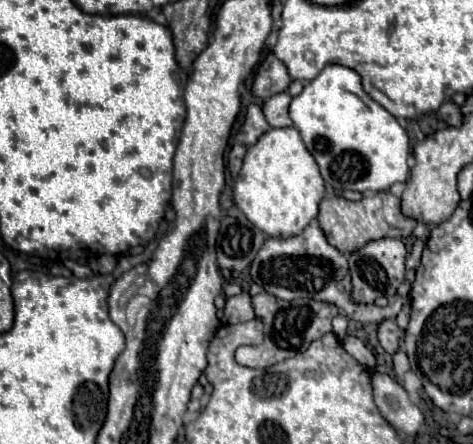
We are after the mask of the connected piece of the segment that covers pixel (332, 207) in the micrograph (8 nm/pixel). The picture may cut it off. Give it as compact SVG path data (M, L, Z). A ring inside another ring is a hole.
M377 192L375 196L363 198L359 202L347 200L343 196L323 198L321 204L319 204L317 222L319 222L327 242L331 246L335 246L343 254L353 254L355 250L359 250L367 242L387 238L387 236L391 236L391 238L407 238L413 232L417 222L403 216L401 210L399 210L399 204L401 204L401 200L391 196L389 192Z

